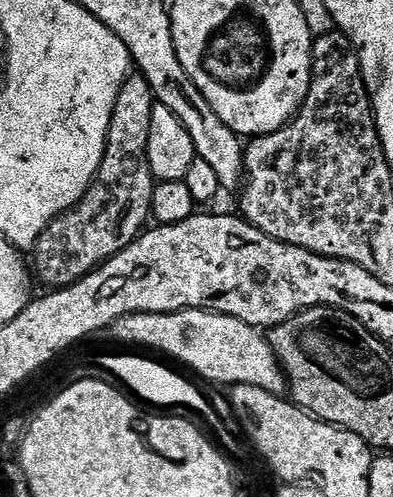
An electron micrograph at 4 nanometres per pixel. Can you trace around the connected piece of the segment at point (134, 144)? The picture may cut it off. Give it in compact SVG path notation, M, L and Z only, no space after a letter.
M130 75L115 99L97 180L83 195L76 209L62 213L39 235L31 250L31 269L50 290L66 289L99 265L136 241L151 217L155 178L149 166L147 139L151 139L151 111L155 98L141 75Z

